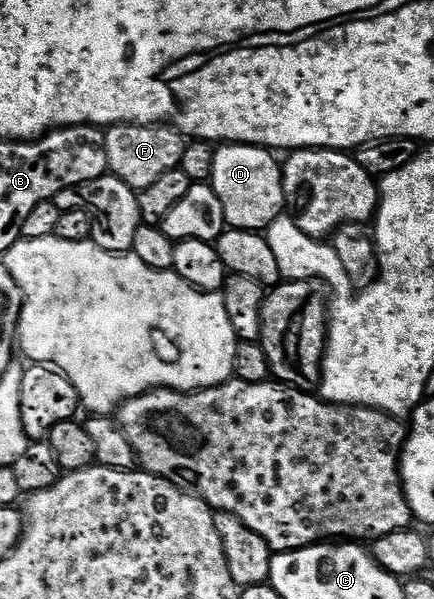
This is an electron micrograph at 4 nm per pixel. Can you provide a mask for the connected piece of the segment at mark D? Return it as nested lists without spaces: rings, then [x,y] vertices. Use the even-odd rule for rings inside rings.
[[[227,143],[214,150],[211,186],[223,201],[225,221],[232,230],[264,232],[286,210],[282,164],[276,157],[272,150],[246,143]]]

